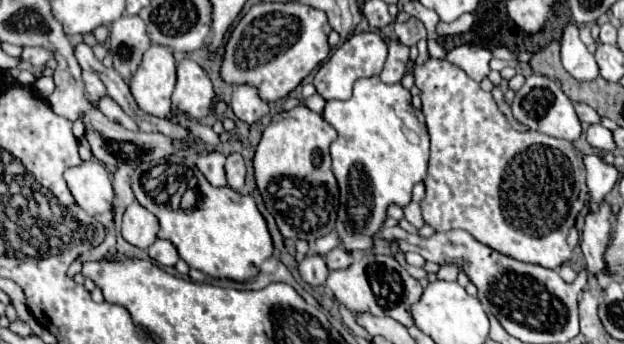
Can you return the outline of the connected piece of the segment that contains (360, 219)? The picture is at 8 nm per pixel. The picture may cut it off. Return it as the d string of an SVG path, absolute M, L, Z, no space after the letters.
M374 75L374 77L360 77L354 83L352 99L328 101L322 117L338 131L338 139L330 145L332 169L340 185L340 209L336 231L346 249L350 251L370 249L374 243L372 237L386 219L386 207L390 203L398 203L400 207L404 207L410 201L412 187L426 179L430 143L424 115L420 109L412 105L412 95L408 89L404 89L402 83L386 85L380 81L378 75Z

